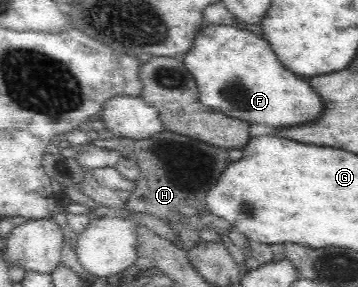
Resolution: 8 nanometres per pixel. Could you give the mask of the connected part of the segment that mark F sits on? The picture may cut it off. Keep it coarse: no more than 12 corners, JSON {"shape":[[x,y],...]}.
{"shape":[[203,24],[182,57],[202,104],[290,128],[322,114],[266,39]]}

